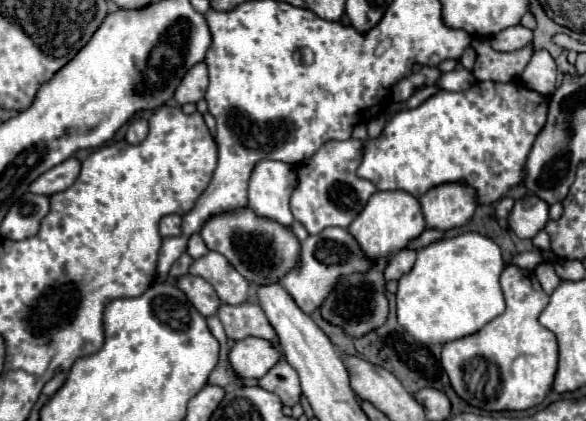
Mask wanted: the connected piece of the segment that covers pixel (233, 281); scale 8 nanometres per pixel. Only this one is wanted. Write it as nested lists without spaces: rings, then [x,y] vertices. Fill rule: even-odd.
[[[208,252],[194,260],[190,274],[208,280],[224,304],[242,304],[248,298],[250,284],[218,252]]]

